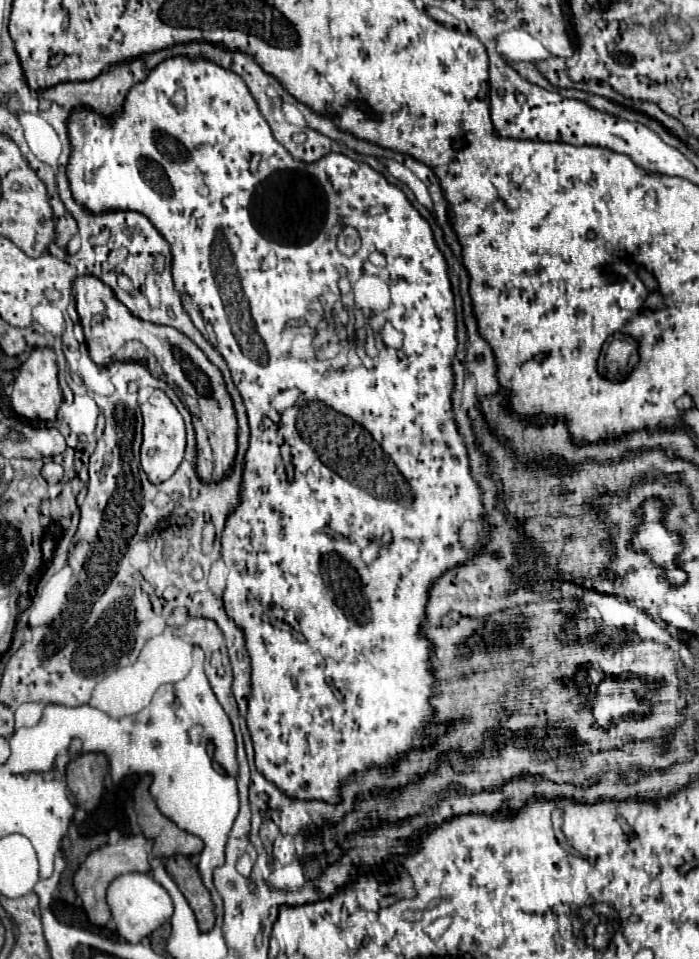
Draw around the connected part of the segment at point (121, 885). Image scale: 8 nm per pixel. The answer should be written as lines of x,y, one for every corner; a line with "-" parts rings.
127,873
117,877
107,889
107,903
111,907
117,933
129,943
139,943
173,915
173,901
169,893
149,873

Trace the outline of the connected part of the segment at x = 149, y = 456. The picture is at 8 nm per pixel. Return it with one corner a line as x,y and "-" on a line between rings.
155,389
153,395
145,405
141,405
143,413
143,441
141,441
141,467
147,473
147,479
151,483
163,483
169,479
175,469
179,467
185,451
185,425
183,417
179,415
177,407
171,403
171,399
161,391

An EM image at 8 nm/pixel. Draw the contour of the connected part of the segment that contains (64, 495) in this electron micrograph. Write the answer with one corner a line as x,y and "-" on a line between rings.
77,476
68,482
70,483
66,483
61,493
51,501
51,518
55,521
70,517
79,509
76,499
85,484

